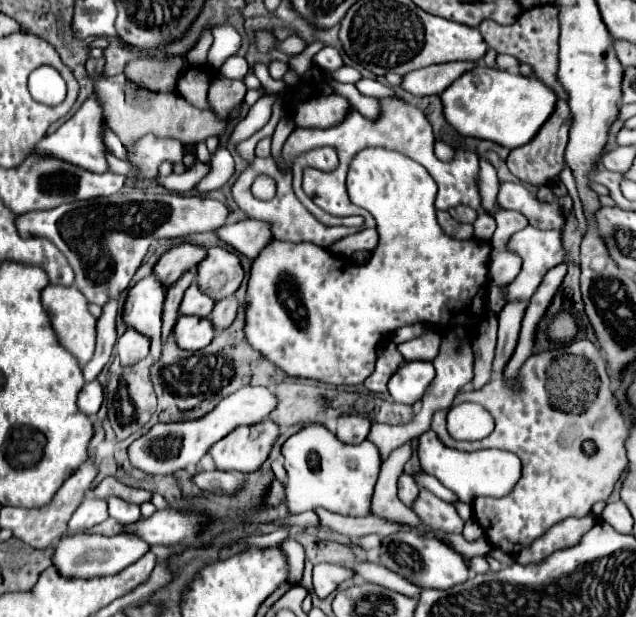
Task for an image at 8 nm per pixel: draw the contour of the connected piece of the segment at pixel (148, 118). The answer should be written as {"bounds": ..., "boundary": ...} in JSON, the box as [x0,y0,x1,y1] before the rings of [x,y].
{"bounds":[88,57,228,149],"boundary":[[[104,57],[102,59],[88,59],[88,73],[96,83],[96,91],[100,93],[100,101],[104,105],[106,117],[108,117],[108,127],[120,137],[122,145],[126,149],[132,149],[140,137],[146,133],[152,133],[156,137],[176,137],[182,143],[200,143],[206,141],[208,137],[222,137],[226,133],[228,121],[218,119],[210,111],[200,111],[192,105],[188,105],[184,99],[180,99],[174,93],[160,93],[160,95],[148,95],[148,91],[140,85],[132,85],[132,81],[126,75],[116,75],[116,77],[100,77],[100,71],[104,67]]]}

